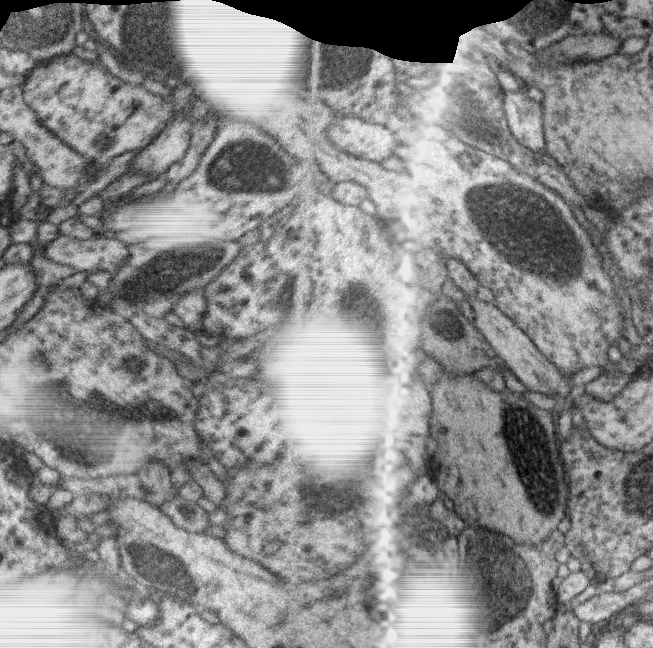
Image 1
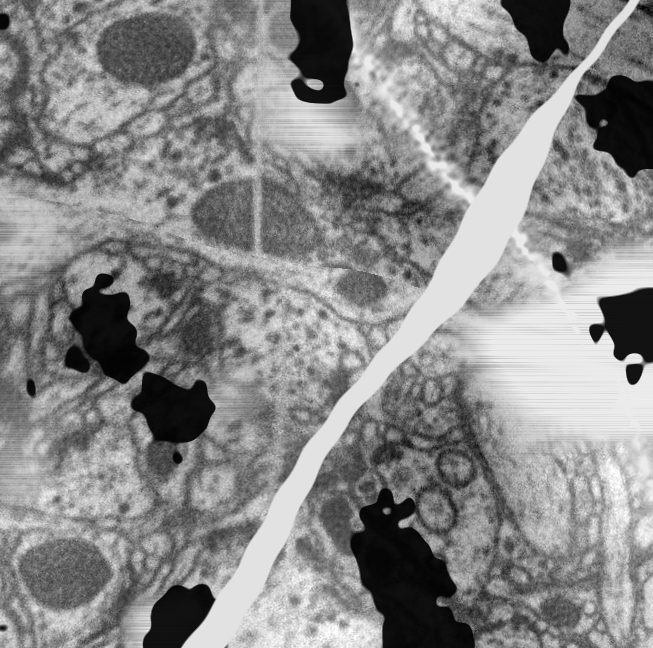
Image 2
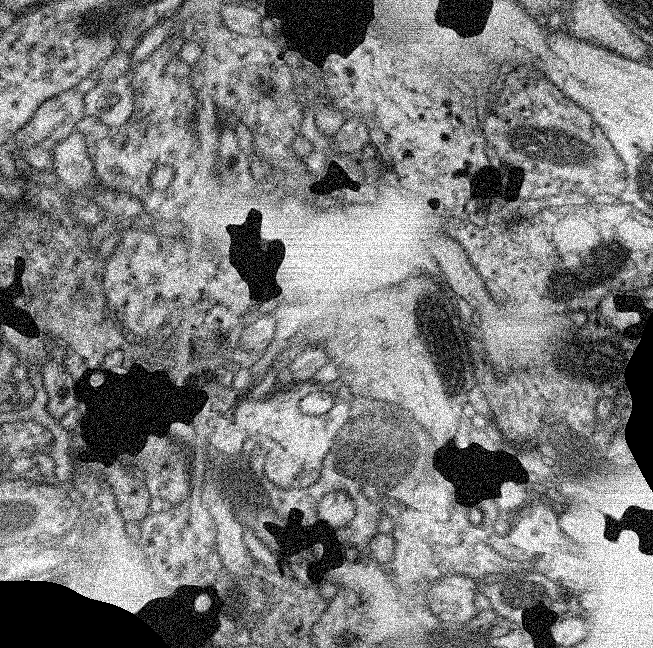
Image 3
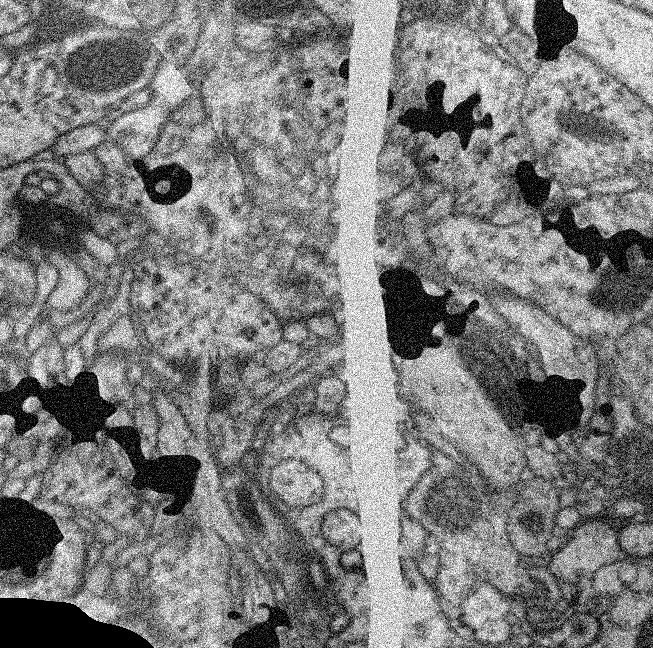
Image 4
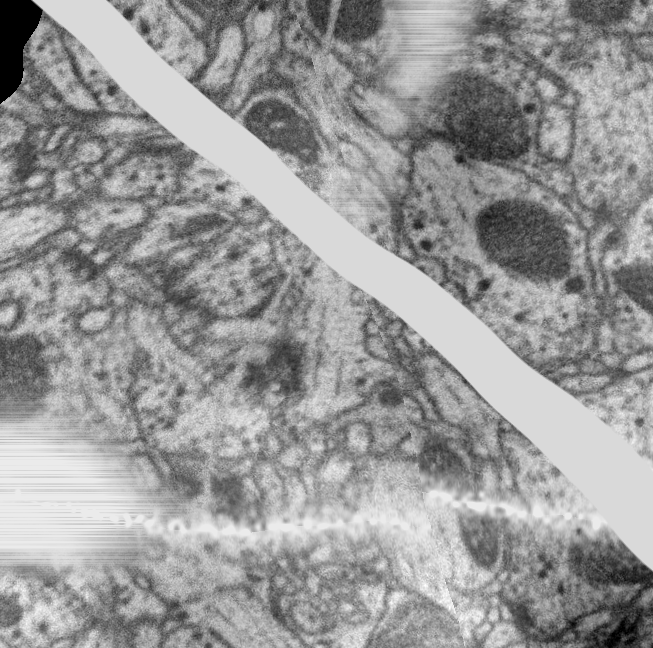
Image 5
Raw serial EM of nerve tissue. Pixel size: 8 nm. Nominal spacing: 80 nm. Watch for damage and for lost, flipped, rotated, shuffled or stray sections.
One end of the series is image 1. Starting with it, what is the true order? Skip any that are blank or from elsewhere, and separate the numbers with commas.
1, 5, 3, 4, 2

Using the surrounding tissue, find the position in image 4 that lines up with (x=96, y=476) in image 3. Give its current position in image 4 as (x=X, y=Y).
(x=97, y=504)

